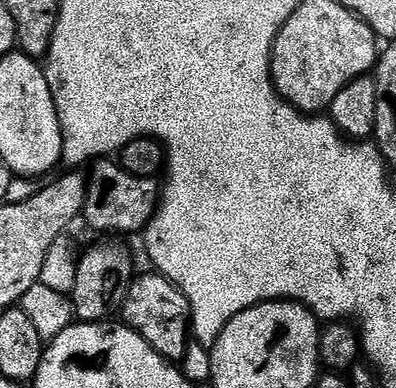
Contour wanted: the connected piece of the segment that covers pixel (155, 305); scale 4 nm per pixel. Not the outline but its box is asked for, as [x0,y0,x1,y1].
[122,274,192,365]

